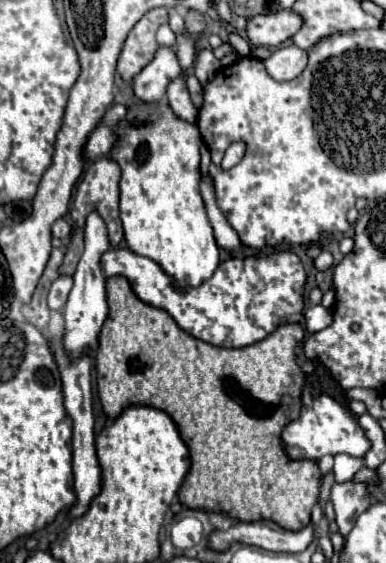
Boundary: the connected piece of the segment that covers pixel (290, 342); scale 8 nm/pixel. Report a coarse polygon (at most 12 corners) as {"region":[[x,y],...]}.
{"region":[[109,277],[103,411],[147,405],[191,457],[187,509],[309,525],[279,435],[301,325],[223,349]]}

